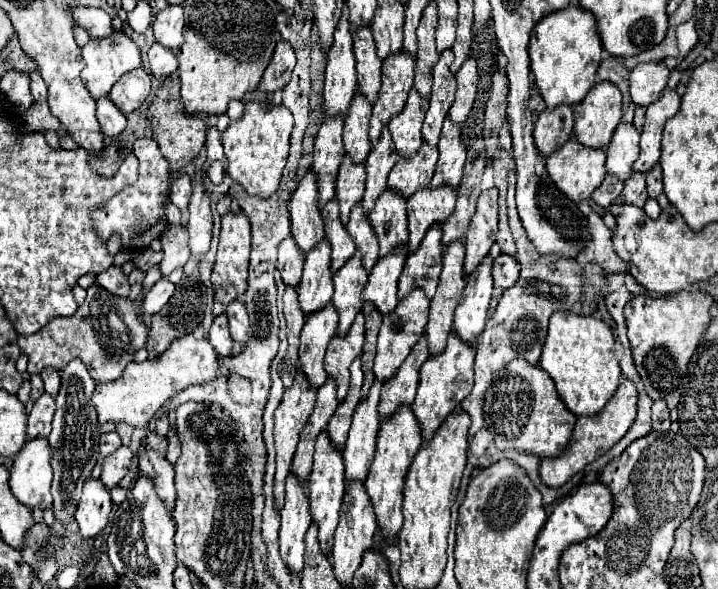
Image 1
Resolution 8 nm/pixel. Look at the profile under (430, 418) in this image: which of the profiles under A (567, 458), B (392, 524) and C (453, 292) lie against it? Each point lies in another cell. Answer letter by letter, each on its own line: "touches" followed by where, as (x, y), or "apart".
A: apart
B: touches (417, 423)
C: touches (445, 346)

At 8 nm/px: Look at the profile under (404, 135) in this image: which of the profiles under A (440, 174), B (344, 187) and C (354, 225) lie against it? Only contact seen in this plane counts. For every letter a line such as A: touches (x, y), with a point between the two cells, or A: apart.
A: apart
B: apart
C: apart

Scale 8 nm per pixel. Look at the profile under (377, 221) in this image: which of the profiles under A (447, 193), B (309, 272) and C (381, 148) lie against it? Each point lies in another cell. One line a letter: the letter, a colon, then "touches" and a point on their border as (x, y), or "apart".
A: touches (407, 223)
B: apart
C: touches (375, 202)

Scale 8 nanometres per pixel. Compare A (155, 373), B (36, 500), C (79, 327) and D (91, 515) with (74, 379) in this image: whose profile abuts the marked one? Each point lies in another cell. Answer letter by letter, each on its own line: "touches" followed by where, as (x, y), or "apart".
A: touches (95, 406)
B: touches (52, 472)
C: touches (85, 367)
D: touches (80, 497)

